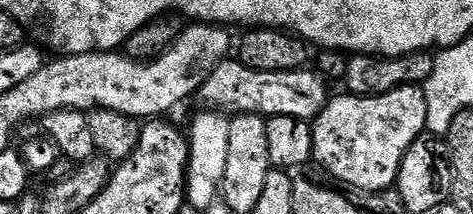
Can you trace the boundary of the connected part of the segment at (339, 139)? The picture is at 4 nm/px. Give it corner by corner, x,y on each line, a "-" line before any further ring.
401,87
395,91
389,91
383,95
351,95
341,93
327,102
324,110
319,113
312,121
312,156
313,162
322,170
330,174
330,178
337,179
339,183
345,183
347,187
355,187
361,191
388,191
398,182
398,170
402,164
404,153
412,145
412,141
426,131
426,118
428,117
428,105
426,104
426,93
422,87

